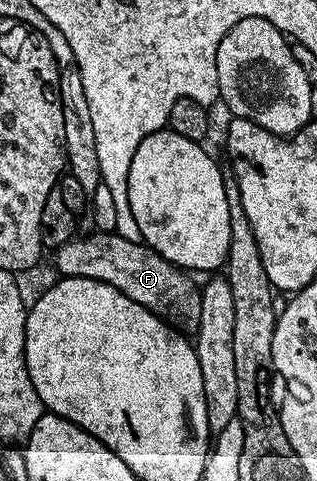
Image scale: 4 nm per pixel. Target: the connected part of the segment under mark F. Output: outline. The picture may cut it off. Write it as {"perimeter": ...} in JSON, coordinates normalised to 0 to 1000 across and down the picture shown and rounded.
{"perimeter":[[[293,482],[284,495],[256,493],[233,493],[227,503],[177,514],[183,572],[353,590],[388,607],[388,615],[426,624],[426,632],[451,632],[451,640],[498,653],[546,684],[618,688],[634,655],[634,605],[587,563],[445,503],[416,503],[366,482]]]}

